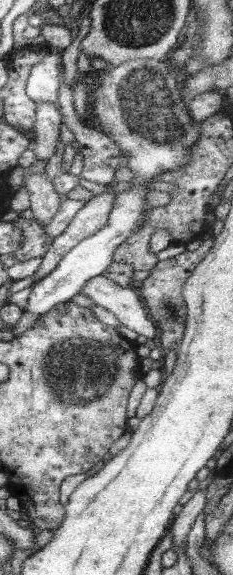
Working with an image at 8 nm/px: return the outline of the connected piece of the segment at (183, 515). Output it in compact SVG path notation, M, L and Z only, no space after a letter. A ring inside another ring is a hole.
M200 491L193 494L189 501L183 506L183 509L178 512L172 528L170 531L174 533L175 547L173 547L178 553L181 552L182 545L186 543L188 539L188 533L194 525L194 521L200 517L200 513L204 513L207 504L206 491Z

